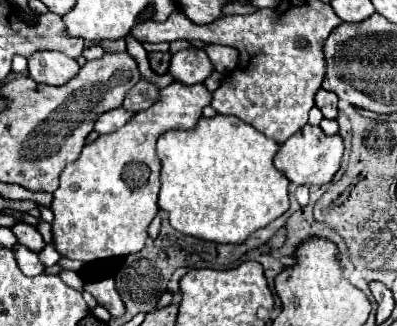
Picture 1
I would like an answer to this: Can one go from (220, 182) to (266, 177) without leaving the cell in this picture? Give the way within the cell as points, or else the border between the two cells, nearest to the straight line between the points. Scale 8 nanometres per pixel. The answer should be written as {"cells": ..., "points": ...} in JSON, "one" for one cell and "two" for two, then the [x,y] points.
{"cells":"one","points":[[243,177]]}

